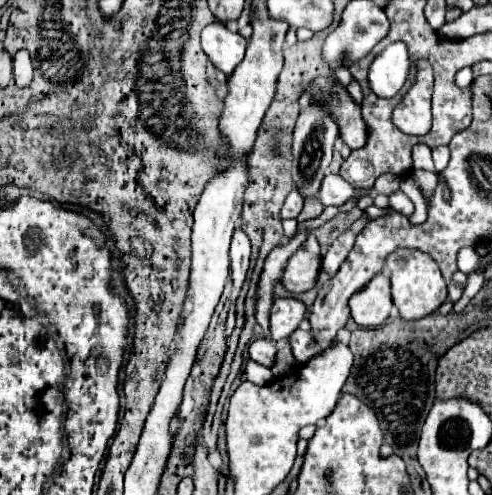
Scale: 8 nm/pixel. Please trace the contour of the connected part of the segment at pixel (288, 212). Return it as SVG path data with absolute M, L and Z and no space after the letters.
M294 188L288 194L288 198L286 198L286 202L284 202L282 210L280 210L280 218L296 218L302 212L302 206L304 206L302 194L298 192L298 188Z

